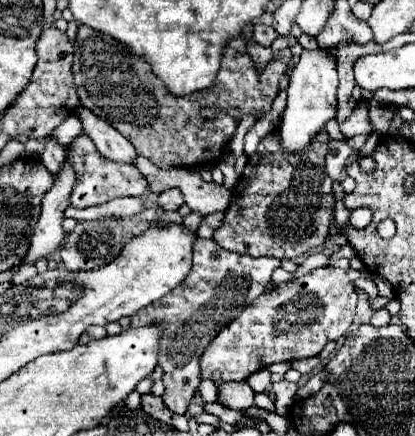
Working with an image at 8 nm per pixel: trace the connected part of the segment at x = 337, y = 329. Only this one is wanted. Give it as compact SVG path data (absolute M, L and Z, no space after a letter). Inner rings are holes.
M335 266L317 268L309 276L271 288L207 346L201 358L201 378L219 374L223 380L239 382L269 364L317 356L327 342L337 342L347 332L355 316L355 304L357 290L349 274Z

